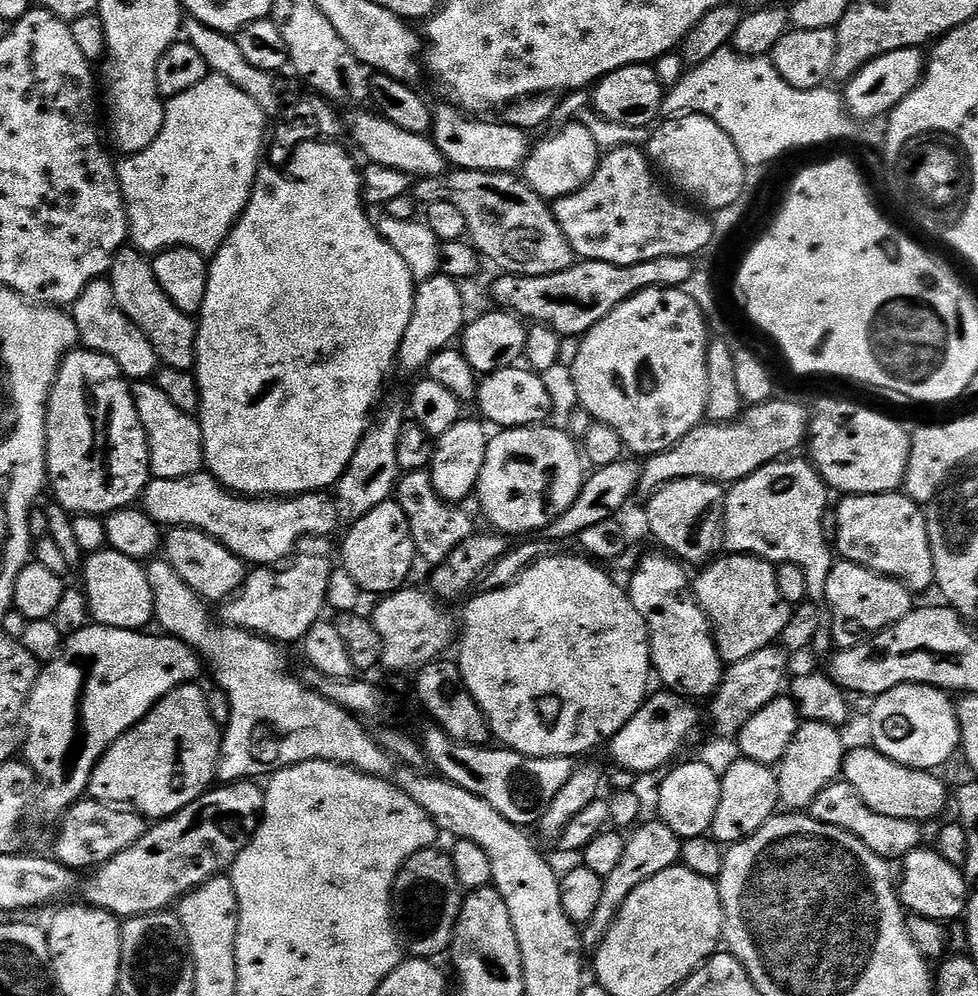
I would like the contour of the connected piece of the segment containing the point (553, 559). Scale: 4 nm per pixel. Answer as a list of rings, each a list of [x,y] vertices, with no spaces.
[[[557,554],[542,558],[536,564],[531,564],[527,570],[510,586],[484,590],[481,596],[473,595],[467,601],[468,605],[462,612],[462,631],[458,636],[460,644],[460,657],[458,663],[460,673],[464,679],[463,687],[474,698],[474,702],[482,710],[482,714],[488,719],[488,726],[493,737],[496,736],[501,745],[510,748],[514,752],[520,752],[524,756],[566,756],[577,758],[583,752],[596,748],[599,744],[607,745],[612,737],[634,718],[634,714],[650,695],[648,679],[653,679],[652,651],[648,641],[648,627],[638,614],[634,602],[628,597],[627,591],[620,588],[603,572],[599,563],[585,558],[583,555],[563,556]]]

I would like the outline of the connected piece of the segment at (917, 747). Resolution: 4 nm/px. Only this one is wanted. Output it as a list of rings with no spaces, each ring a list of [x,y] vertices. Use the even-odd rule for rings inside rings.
[[[903,684],[894,690],[886,690],[886,694],[875,697],[871,704],[872,713],[868,716],[868,724],[872,727],[871,743],[886,758],[907,768],[940,770],[936,768],[942,767],[955,752],[957,755],[960,748],[960,723],[956,717],[953,697],[943,688],[935,688],[929,684]]]

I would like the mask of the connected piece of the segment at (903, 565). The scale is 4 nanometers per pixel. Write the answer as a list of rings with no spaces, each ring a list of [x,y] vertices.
[[[900,490],[869,496],[844,496],[841,501],[834,508],[838,518],[838,538],[834,548],[840,560],[849,560],[883,576],[893,576],[916,594],[935,585],[928,518],[921,505],[915,504]]]

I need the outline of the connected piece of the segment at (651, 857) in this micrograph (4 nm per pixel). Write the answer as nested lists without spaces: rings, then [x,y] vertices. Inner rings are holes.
[[[652,818],[649,824],[643,824],[641,823],[631,833],[632,837],[629,835],[625,839],[622,862],[618,862],[618,867],[604,877],[604,889],[602,898],[598,901],[598,910],[594,910],[594,918],[590,918],[582,928],[585,949],[592,950],[599,945],[616,920],[622,905],[630,898],[630,894],[634,894],[638,886],[642,886],[642,882],[654,878],[654,874],[662,874],[662,870],[677,867],[682,843],[680,837],[676,836],[674,830],[670,830],[670,826],[666,826],[659,818]]]

